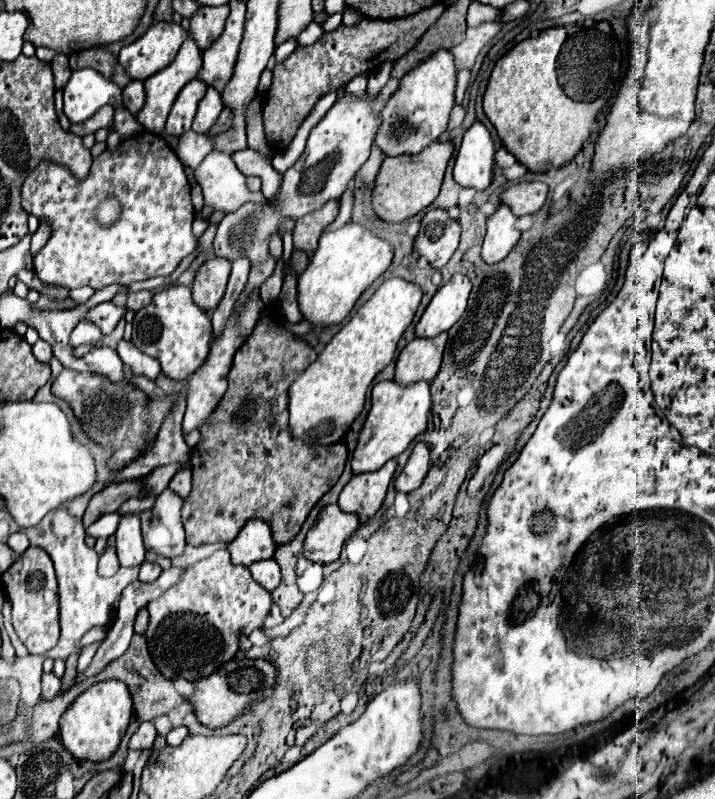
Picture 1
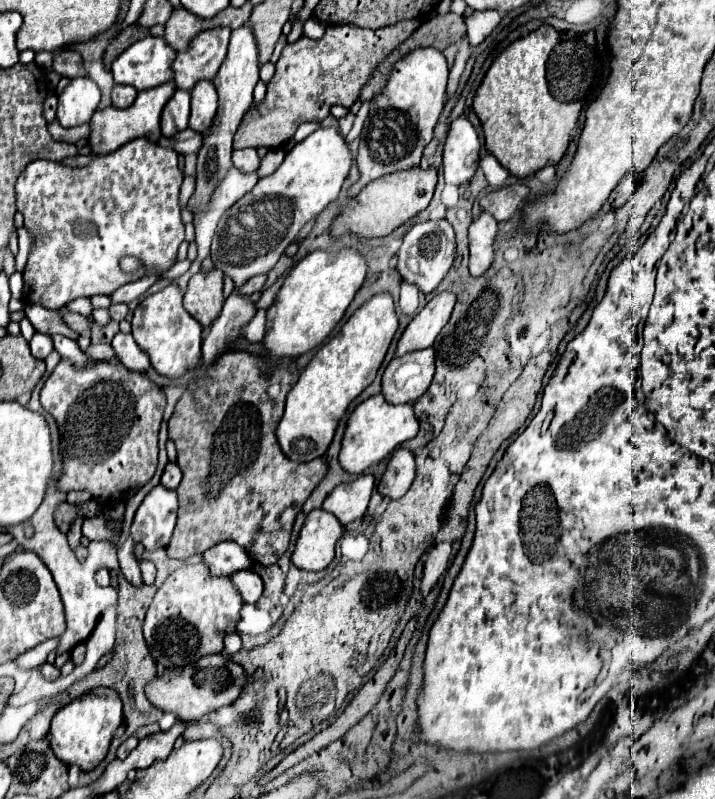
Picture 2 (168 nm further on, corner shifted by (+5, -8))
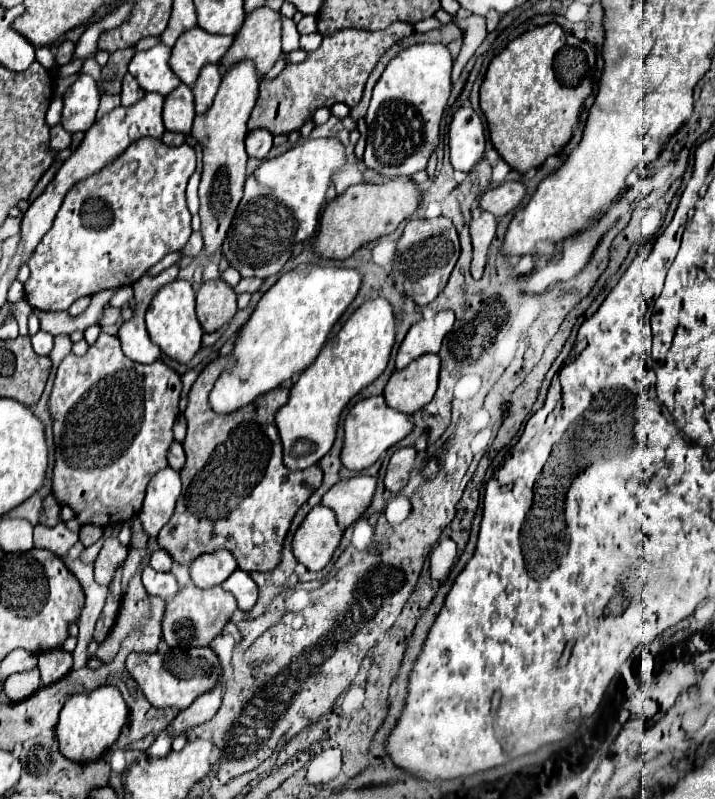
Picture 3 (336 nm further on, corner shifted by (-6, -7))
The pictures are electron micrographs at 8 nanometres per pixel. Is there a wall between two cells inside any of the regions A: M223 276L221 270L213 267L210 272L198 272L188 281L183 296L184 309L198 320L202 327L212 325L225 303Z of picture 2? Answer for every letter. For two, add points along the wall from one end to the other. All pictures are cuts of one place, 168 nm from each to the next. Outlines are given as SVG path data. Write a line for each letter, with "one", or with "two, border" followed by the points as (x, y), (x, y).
A: one

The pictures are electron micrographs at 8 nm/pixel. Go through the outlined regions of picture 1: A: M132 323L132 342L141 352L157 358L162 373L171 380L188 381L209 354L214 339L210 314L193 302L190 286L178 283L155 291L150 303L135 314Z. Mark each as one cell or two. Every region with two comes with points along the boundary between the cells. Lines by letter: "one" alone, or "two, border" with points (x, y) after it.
A: one

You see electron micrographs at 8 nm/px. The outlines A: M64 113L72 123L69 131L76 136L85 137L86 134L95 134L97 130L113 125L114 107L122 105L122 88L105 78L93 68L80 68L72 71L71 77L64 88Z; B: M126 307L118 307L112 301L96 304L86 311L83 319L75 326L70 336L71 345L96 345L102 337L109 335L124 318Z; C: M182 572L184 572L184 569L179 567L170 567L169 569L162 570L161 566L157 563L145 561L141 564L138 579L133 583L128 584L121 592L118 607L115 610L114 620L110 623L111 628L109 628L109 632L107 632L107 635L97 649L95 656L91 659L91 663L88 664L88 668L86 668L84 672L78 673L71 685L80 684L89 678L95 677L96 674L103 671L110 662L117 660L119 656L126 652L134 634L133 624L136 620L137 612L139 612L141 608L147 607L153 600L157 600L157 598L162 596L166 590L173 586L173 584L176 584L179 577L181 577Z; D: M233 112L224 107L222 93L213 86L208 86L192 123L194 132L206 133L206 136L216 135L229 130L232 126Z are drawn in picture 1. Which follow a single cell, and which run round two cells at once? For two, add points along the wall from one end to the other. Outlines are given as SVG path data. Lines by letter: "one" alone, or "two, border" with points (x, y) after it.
A: two, border (113, 107), (110, 104), (105, 104), (83, 121), (72, 123)
B: two, border (83, 318), (96, 325), (104, 334)
C: two, border (162, 570), (152, 581), (146, 582), (137, 579)
D: two, border (224, 107), (215, 120), (205, 132)

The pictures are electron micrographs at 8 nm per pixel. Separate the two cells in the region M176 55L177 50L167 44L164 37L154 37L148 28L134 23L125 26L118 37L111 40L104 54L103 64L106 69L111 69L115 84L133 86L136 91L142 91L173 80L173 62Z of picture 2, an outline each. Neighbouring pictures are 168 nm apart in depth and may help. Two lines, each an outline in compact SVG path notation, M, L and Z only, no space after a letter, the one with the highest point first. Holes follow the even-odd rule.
M137 23L130 24L121 29L116 39L111 40L106 53L104 54L103 64L106 69L111 69L112 62L117 56L120 56L124 50L130 48L132 44L151 36L150 30L145 27L140 27Z
M147 36L147 38L132 44L112 62L111 74L113 74L114 83L133 86L136 91L142 91L169 82L174 78L173 62L176 55L177 50L167 44L164 37Z

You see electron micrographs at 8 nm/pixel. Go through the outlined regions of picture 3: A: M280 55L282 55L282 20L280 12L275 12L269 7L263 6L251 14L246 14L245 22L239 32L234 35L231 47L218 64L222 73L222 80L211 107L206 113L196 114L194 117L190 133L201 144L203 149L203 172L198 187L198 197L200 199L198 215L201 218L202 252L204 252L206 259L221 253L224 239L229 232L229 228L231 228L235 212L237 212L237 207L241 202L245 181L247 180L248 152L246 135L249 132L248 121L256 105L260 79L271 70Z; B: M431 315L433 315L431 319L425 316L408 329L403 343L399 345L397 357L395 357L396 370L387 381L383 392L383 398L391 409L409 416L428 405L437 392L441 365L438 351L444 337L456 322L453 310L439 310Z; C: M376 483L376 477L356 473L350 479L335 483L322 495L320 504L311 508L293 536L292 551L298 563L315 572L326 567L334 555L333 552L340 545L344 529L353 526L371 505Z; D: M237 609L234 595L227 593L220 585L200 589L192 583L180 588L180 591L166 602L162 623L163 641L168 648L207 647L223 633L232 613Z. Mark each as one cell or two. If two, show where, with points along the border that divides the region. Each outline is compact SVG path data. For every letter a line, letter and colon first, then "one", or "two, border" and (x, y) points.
A: two, border (222, 74), (240, 59), (248, 59), (261, 76)
B: two, border (437, 354), (432, 352), (422, 354), (405, 367), (396, 370)
C: two, border (319, 504), (330, 508), (334, 512), (336, 522), (344, 528)
D: one

